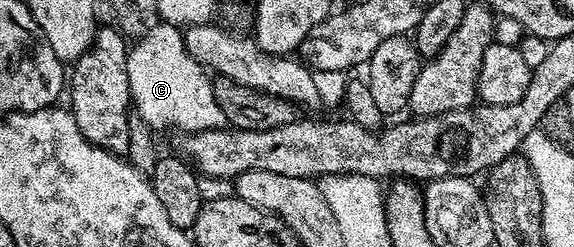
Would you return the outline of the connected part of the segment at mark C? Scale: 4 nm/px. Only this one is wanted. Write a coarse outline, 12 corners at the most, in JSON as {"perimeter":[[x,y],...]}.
{"perimeter":[[155,23],[127,52],[134,110],[155,129],[224,128],[182,28]]}

